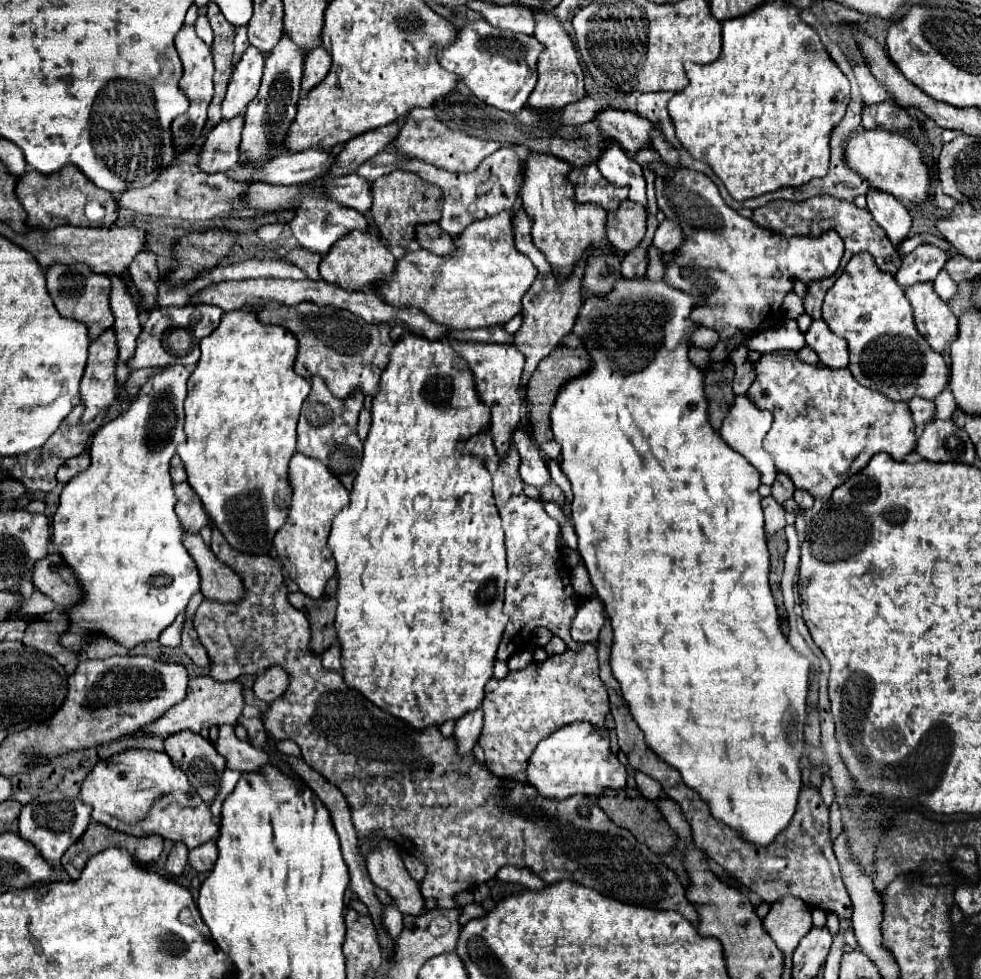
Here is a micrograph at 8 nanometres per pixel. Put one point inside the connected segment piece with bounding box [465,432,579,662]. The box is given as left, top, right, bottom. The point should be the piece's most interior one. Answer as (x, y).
(538, 593)

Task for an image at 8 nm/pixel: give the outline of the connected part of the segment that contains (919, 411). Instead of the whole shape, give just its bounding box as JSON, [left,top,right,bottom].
[907,398,933,428]

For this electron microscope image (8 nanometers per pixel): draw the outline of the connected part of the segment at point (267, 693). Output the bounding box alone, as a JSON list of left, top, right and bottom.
[253,666,289,704]

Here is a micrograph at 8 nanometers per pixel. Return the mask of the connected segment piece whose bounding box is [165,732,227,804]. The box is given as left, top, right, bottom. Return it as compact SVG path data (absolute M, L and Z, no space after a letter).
M173 734L165 740L165 752L169 754L175 768L183 770L191 786L199 792L203 802L211 804L219 792L219 782L225 772L225 758L215 750L215 746L195 734Z

